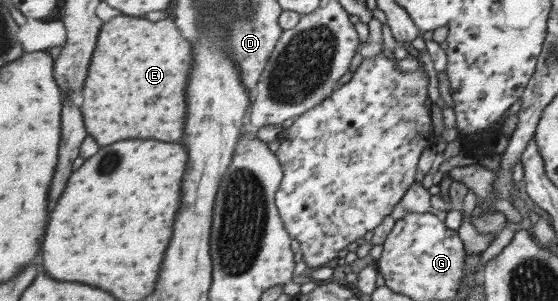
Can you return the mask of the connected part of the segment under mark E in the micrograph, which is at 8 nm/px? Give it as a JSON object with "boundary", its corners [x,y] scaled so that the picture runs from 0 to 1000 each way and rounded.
{"boundary":[[[204,56],[186,76],[143,355],[158,449],[183,488],[219,462],[319,468],[333,395],[330,309],[341,223],[344,156],[323,116],[312,70],[290,63],[272,76],[265,63]]]}

